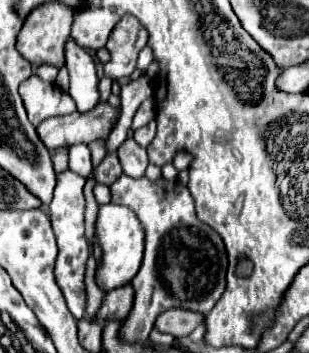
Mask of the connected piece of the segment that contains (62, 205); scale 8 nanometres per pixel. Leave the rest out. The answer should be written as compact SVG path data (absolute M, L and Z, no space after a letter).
M67 170L57 176L57 186L55 186L55 196L49 204L49 218L53 232L57 236L57 246L59 246L59 256L55 264L55 278L57 284L67 300L69 311L75 318L85 316L85 262L87 262L87 242L85 242L85 228L83 228L83 212L85 212L85 198L83 198L83 186L85 178Z

